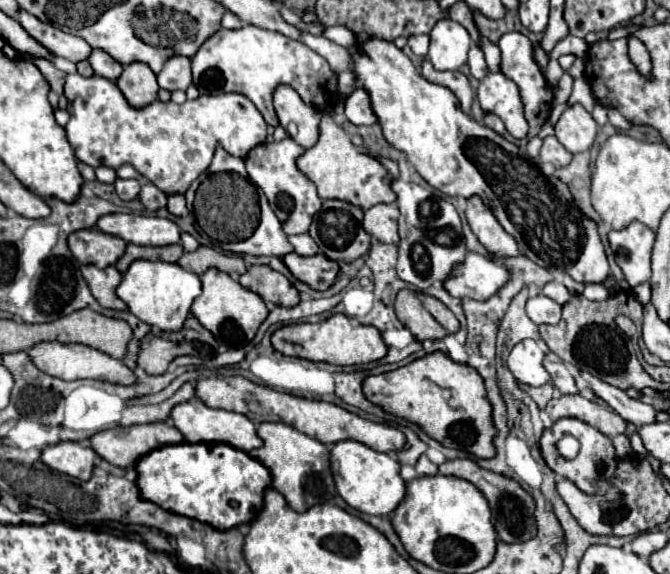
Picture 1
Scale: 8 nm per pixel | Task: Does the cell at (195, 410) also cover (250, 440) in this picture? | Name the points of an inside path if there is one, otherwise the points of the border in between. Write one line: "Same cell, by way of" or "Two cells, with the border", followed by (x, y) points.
Same cell, by way of (222, 427)

